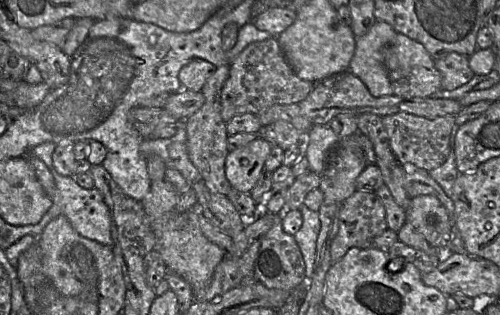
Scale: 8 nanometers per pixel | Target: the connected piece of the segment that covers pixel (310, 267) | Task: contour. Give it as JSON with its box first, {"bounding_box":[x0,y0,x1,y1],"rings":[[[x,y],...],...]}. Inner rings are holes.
{"bounding_box":[293,205,320,281],"rings":[[[302,205],[299,211],[302,214],[303,223],[299,231],[293,236],[302,253],[308,281],[314,271],[316,243],[320,231],[320,219],[317,211],[312,211],[305,205]]]}

